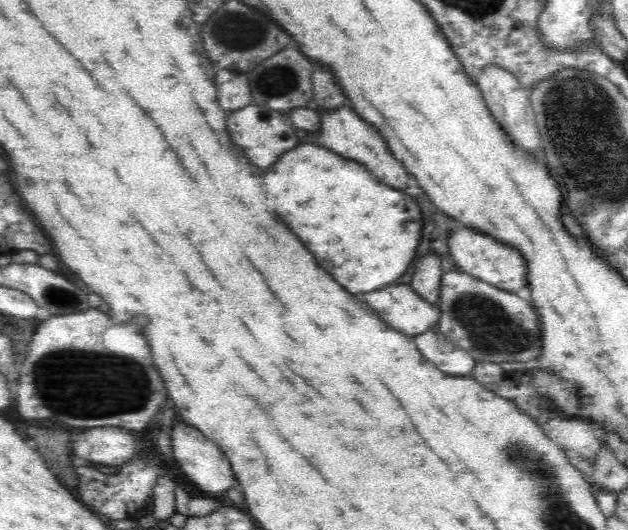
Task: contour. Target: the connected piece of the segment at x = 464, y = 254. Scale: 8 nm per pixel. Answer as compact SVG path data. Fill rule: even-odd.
M461 228L461 230L451 232L446 246L449 246L448 251L456 270L470 274L483 282L488 282L511 293L517 293L528 286L526 262L524 258L521 258L520 252L515 252L509 246L495 242L488 234L483 234L479 230Z

